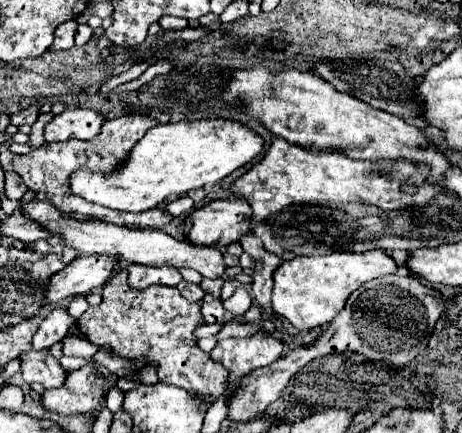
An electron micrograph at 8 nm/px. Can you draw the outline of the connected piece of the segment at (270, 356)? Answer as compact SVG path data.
M255 334L249 338L227 338L219 340L211 350L211 358L221 362L227 372L227 392L235 392L239 388L243 376L257 368L269 366L283 354L283 344L271 334Z

